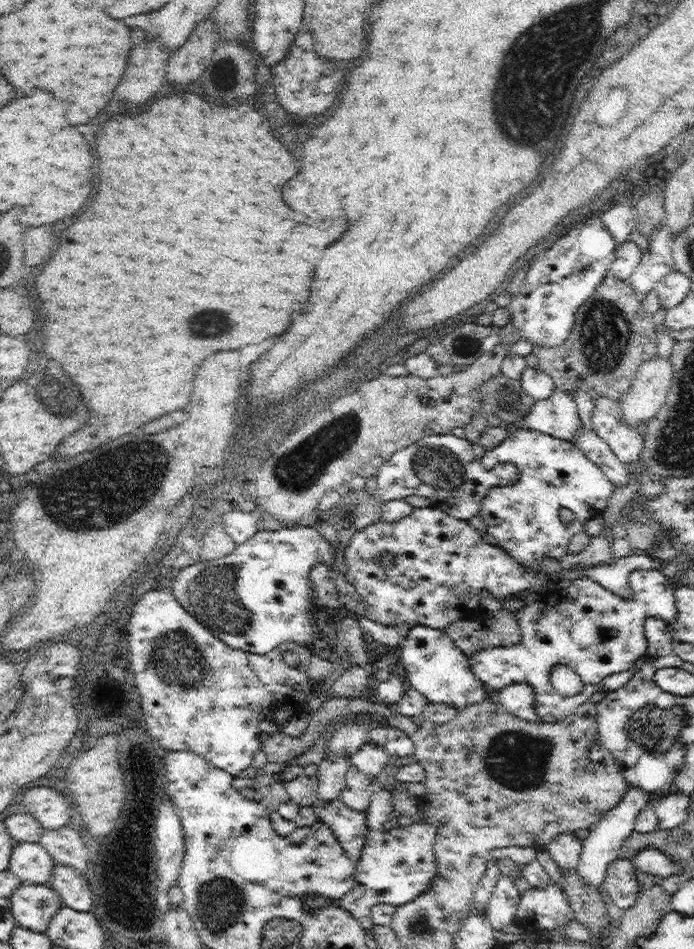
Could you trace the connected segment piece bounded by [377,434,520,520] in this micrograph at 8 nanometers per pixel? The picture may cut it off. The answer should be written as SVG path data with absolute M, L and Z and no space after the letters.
M440 434L423 437L402 450L397 450L382 466L380 466L377 481L377 492L385 501L407 499L413 495L431 500L434 504L443 506L449 511L464 514L464 519L474 518L481 513L481 503L486 493L493 486L508 486L520 478L516 465L498 463L493 469L486 470L484 465L472 453L471 442L465 438L457 438L452 434Z

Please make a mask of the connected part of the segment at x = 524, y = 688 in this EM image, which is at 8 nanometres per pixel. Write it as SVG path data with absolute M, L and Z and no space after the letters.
M518 682L518 684L504 686L498 692L498 696L499 702L504 705L504 708L518 718L528 722L542 721L536 714L533 686L528 683Z

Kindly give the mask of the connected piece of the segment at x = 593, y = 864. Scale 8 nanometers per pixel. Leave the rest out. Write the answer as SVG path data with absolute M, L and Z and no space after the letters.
M629 785L624 798L608 811L602 820L589 828L589 836L582 843L579 864L576 868L582 886L594 886L597 890L603 887L608 866L620 858L619 854L624 842L634 831L638 813L653 800L654 798L645 790Z

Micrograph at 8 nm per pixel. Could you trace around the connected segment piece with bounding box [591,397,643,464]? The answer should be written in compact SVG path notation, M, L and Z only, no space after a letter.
M599 397L591 416L593 428L623 463L636 462L642 454L643 437L628 427L622 416L621 402Z

